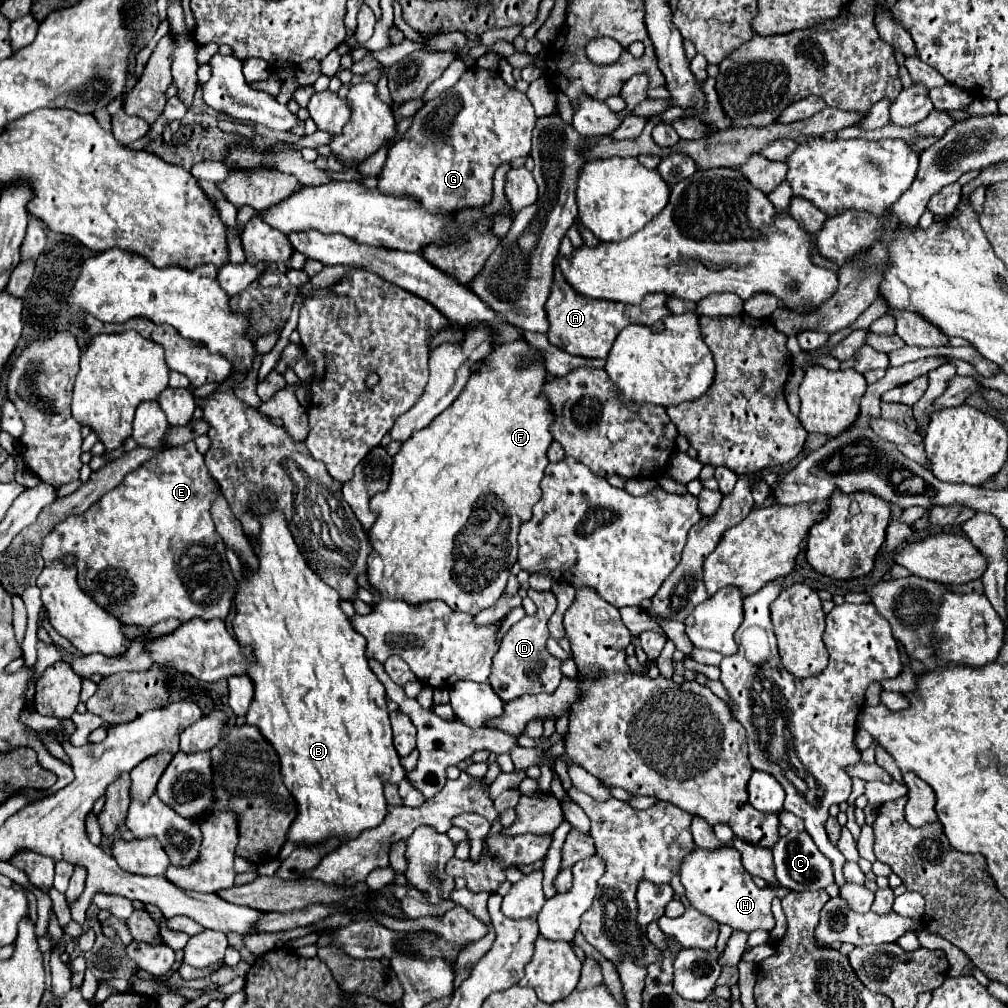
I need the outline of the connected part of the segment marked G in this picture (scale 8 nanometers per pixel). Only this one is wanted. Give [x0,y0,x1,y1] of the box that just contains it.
[378,65,536,215]

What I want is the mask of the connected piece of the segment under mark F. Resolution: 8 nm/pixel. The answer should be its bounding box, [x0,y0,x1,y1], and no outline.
[368,339,554,615]

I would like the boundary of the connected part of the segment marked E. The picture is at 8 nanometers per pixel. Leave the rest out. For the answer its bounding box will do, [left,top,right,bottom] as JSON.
[42,441,238,629]

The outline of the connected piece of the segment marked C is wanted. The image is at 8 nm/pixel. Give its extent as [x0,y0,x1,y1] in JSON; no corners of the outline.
[772,831,834,891]

